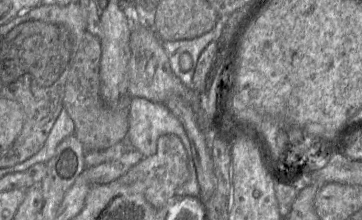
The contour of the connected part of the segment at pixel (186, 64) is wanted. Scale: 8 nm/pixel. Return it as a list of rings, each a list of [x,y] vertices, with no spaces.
[[[218,16],[215,27],[199,37],[163,42],[173,72],[188,88],[192,87],[192,78],[200,54],[211,41],[218,41],[220,35],[221,20]]]

